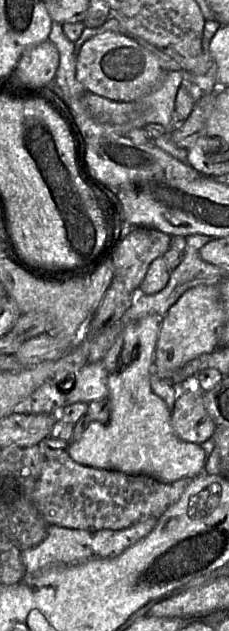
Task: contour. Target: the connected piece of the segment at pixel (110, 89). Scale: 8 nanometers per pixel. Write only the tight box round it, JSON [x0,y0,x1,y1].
[76,31,168,102]

